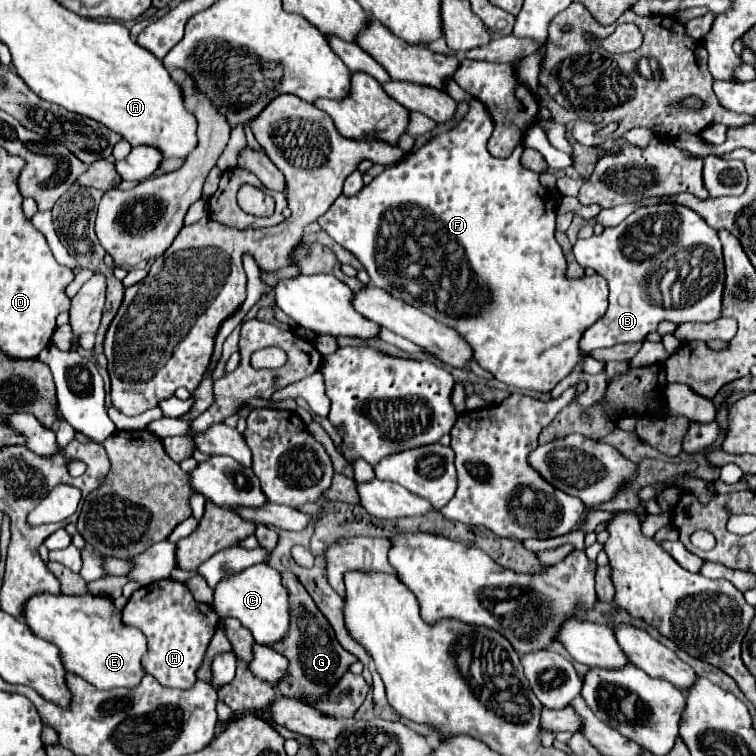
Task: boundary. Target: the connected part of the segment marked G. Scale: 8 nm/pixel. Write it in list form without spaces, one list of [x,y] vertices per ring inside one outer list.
[[[282,572],[282,584],[290,602],[290,630],[282,642],[274,644],[274,650],[288,658],[288,670],[286,678],[280,682],[280,690],[286,698],[314,704],[334,688],[334,682],[338,682],[342,674],[348,672],[350,664],[356,662],[356,656],[338,644],[330,622],[326,622],[324,614],[318,610],[306,588],[298,582],[298,578],[294,578],[292,572]]]

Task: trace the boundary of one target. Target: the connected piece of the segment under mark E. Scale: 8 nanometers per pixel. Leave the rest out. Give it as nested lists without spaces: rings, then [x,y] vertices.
[[[34,594],[34,598],[28,598],[24,610],[22,610],[24,622],[30,626],[32,634],[48,640],[58,646],[62,666],[66,666],[66,672],[74,672],[92,686],[100,690],[110,690],[110,688],[134,688],[140,684],[142,676],[146,674],[142,668],[142,656],[148,652],[146,648],[146,638],[142,632],[134,626],[126,626],[122,622],[120,610],[112,604],[110,598],[106,596],[68,596],[68,594]]]

